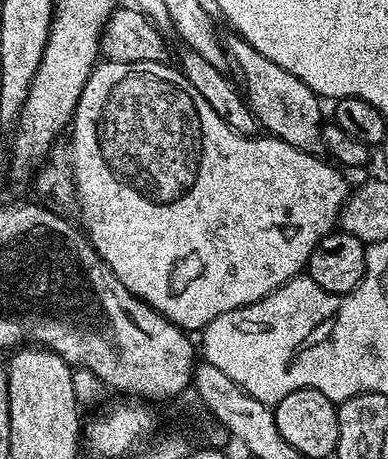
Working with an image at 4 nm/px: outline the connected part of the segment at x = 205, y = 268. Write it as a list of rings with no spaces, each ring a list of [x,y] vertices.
[[[101,61],[94,66],[89,75],[87,85],[83,85],[83,93],[77,102],[73,114],[71,132],[73,131],[73,151],[71,150],[71,166],[73,168],[73,184],[77,186],[76,206],[81,206],[83,230],[89,243],[99,253],[111,273],[123,281],[123,285],[137,299],[142,299],[148,307],[154,307],[163,317],[167,317],[176,327],[186,333],[197,333],[207,326],[215,317],[223,317],[223,313],[231,313],[240,307],[251,305],[263,297],[279,289],[296,275],[308,268],[309,258],[319,245],[324,235],[330,235],[338,226],[341,217],[341,206],[351,194],[351,183],[345,180],[346,172],[332,162],[324,163],[321,155],[312,155],[303,149],[295,149],[295,145],[287,145],[287,141],[272,137],[254,137],[240,135],[187,81],[185,74],[176,66],[169,67],[168,62],[152,63],[111,63]]]

